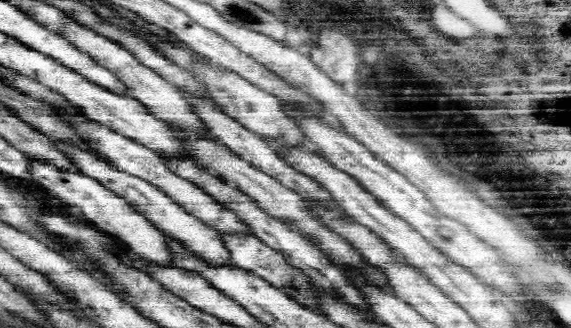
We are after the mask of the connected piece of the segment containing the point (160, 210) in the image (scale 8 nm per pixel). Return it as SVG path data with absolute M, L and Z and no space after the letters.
M55 140L55 142L59 147L66 149L76 163L80 163L77 166L82 169L83 173L86 173L87 177L97 180L104 187L111 189L116 195L123 197L136 211L143 212L170 240L176 240L182 248L190 251L192 256L196 256L204 266L236 268L235 263L232 261L232 252L227 246L223 235L188 213L179 203L176 203L171 197L168 197L162 190L144 179L108 166L104 160L72 148L72 146L64 144L62 140Z

